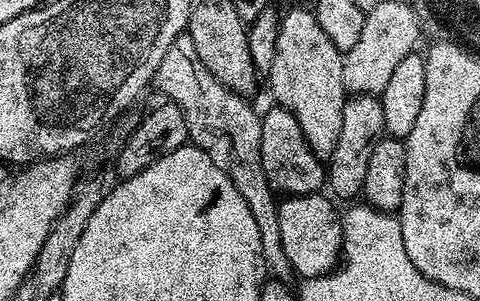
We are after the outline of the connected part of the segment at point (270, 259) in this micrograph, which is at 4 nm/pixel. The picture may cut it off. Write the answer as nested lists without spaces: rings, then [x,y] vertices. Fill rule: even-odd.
[[[186,31],[175,37],[169,50],[163,55],[152,81],[165,94],[163,96],[182,111],[189,142],[196,148],[212,151],[215,150],[216,139],[228,139],[229,157],[228,161],[226,160],[226,172],[234,183],[234,187],[238,187],[238,195],[246,199],[246,207],[250,207],[250,215],[254,215],[254,223],[258,223],[265,270],[275,280],[291,282],[294,270],[290,259],[286,259],[286,251],[282,247],[282,233],[278,231],[278,197],[269,185],[261,167],[261,116],[259,112],[256,113],[247,98],[230,92],[210,75],[210,71],[203,66],[198,57],[194,41]]]

